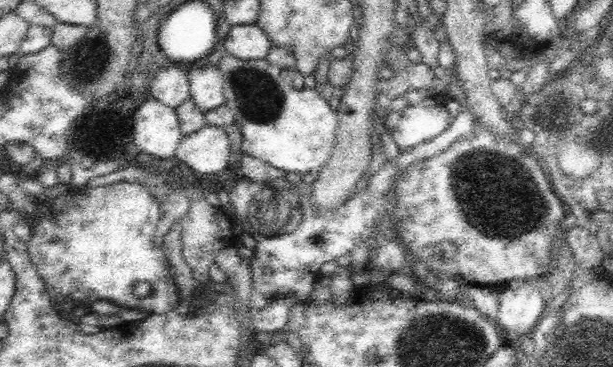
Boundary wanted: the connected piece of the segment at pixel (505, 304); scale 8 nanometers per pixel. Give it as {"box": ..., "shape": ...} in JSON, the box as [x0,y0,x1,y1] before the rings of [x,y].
{"box":[496,281,545,343],"shape":[[[529,281],[519,288],[502,288],[499,310],[496,316],[498,327],[516,343],[518,336],[530,336],[545,312],[545,299]]]}

